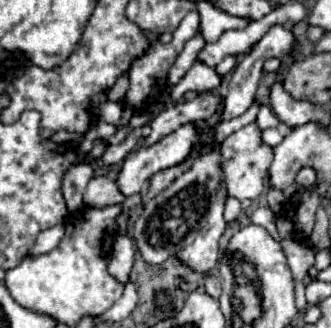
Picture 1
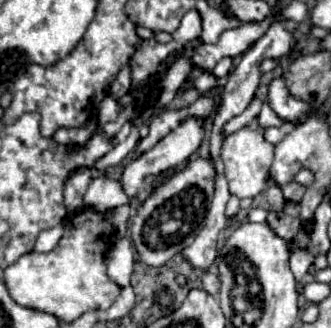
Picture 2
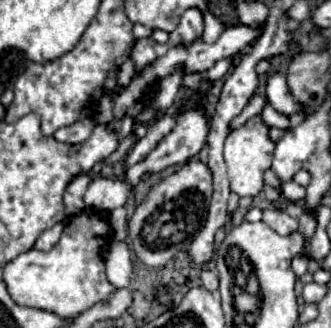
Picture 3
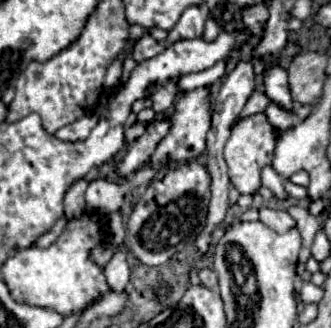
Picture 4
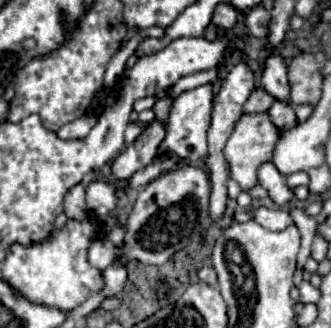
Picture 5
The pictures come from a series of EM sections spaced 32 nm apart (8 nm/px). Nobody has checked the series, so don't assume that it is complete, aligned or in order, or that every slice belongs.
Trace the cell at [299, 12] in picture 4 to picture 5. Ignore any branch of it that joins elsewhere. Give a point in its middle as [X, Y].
[304, 6]

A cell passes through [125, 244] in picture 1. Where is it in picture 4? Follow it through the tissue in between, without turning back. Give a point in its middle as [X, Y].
[118, 272]

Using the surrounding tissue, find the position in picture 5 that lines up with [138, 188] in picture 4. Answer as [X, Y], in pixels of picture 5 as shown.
[138, 188]

